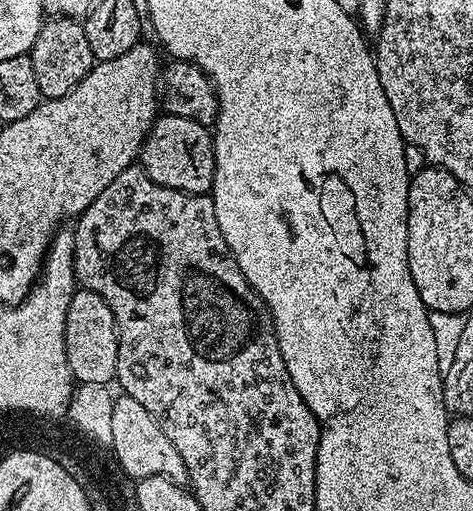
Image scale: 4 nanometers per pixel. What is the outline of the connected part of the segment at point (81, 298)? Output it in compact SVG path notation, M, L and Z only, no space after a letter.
M75 289L72 304L68 304L68 316L64 320L64 352L68 356L68 368L72 372L75 383L100 384L109 387L118 376L118 329L116 316L112 316L112 308L108 308L108 300L104 296L96 296L91 290Z

